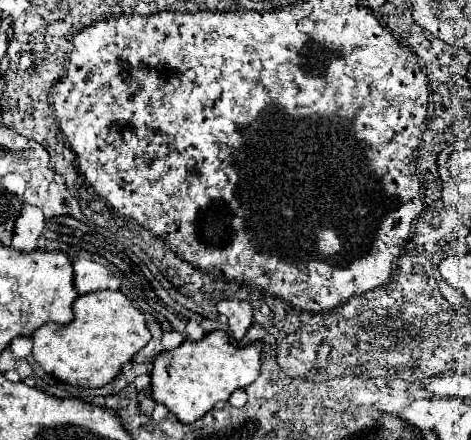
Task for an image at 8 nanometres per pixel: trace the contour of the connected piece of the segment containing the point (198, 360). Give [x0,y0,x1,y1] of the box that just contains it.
[152,331,262,423]

